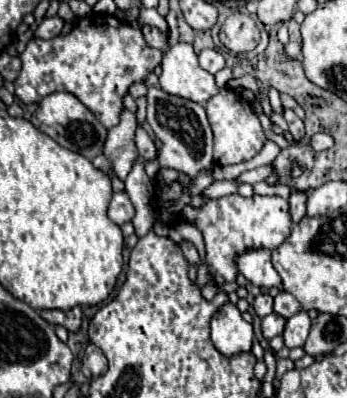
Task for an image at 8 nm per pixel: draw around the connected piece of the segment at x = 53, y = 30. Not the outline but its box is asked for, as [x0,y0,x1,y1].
[34,17,64,39]

